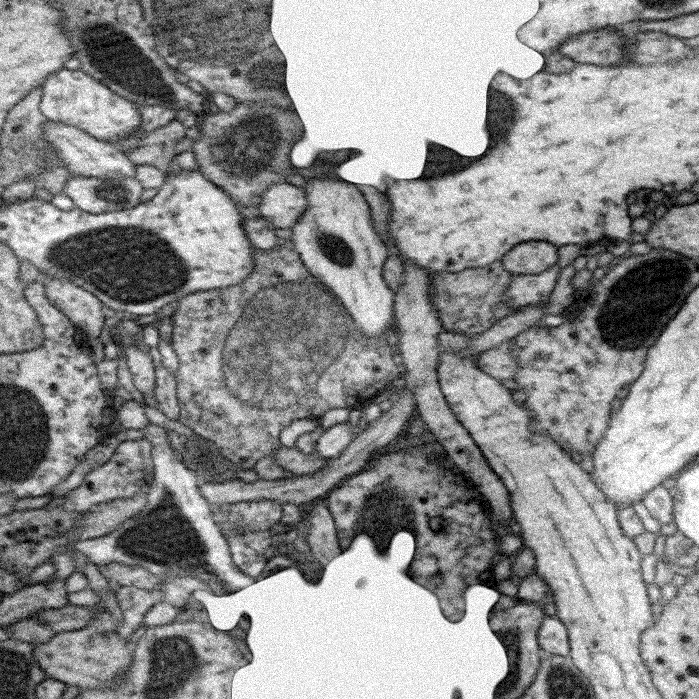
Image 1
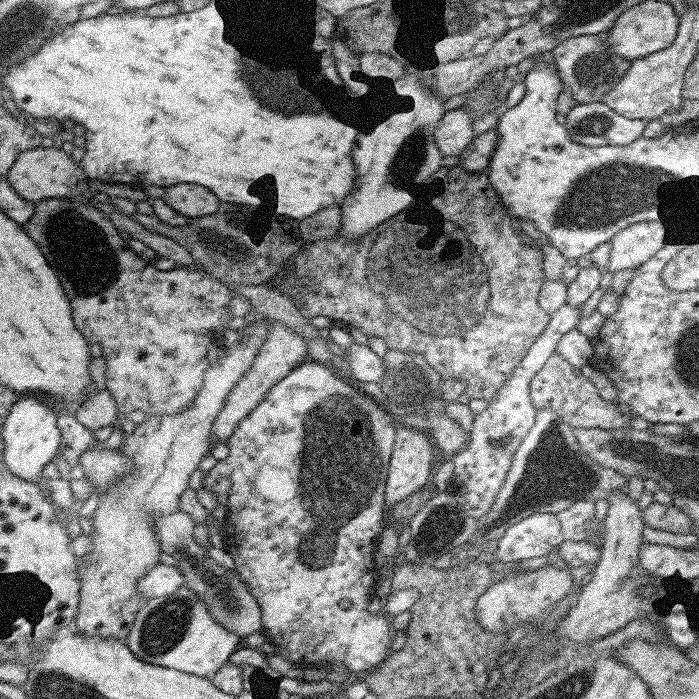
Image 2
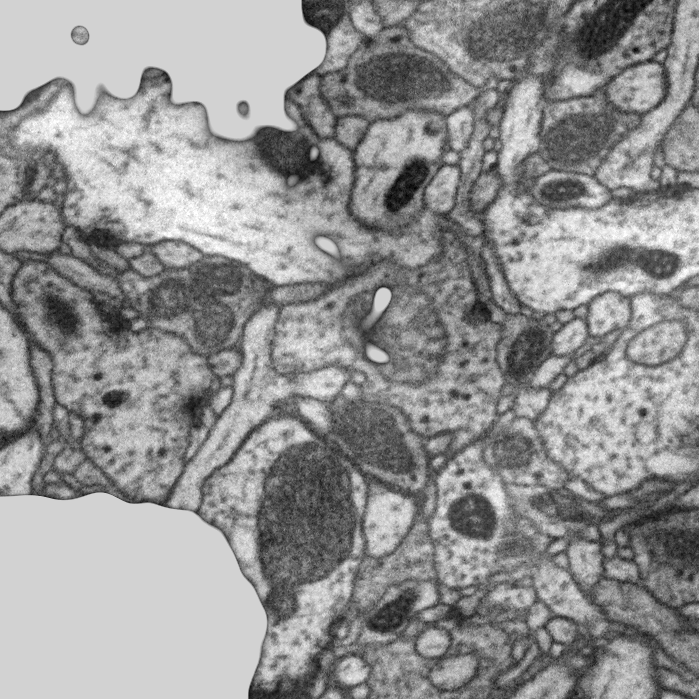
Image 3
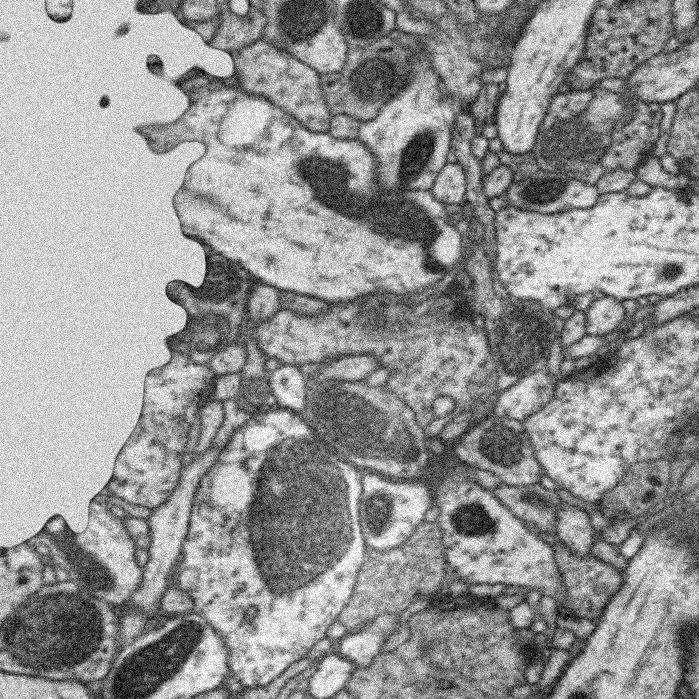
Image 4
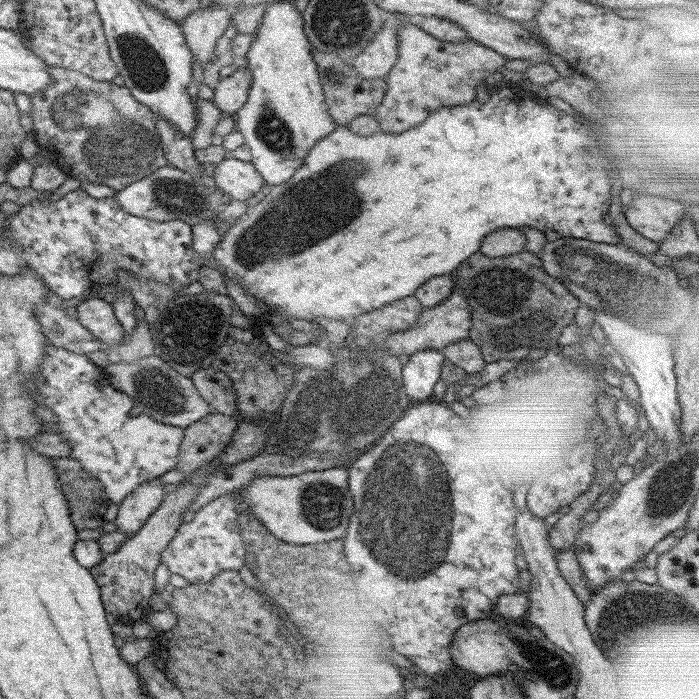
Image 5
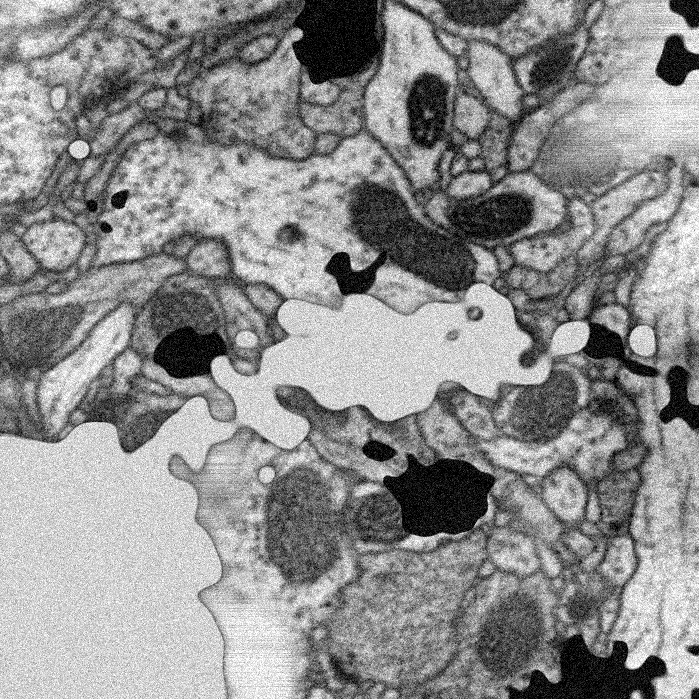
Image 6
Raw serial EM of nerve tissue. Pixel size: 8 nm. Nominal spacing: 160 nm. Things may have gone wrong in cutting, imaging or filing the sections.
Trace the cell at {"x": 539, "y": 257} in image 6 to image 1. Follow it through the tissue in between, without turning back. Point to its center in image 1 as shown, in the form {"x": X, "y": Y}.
{"x": 189, "y": 238}

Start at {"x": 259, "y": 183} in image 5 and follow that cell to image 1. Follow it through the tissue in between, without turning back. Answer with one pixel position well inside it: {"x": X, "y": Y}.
{"x": 281, "y": 205}

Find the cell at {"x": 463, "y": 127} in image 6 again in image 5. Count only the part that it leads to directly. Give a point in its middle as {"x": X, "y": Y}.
{"x": 230, "y": 93}

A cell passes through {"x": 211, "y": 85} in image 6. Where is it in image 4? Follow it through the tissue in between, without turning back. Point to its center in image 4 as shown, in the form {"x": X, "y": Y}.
{"x": 262, "y": 69}

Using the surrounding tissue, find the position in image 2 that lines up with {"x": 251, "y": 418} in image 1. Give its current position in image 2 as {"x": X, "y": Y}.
{"x": 472, "y": 354}

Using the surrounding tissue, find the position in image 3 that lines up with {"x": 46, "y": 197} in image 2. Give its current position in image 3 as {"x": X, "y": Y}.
{"x": 24, "y": 252}

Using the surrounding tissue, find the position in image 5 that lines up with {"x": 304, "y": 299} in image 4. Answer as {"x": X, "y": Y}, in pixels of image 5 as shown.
{"x": 394, "y": 299}

